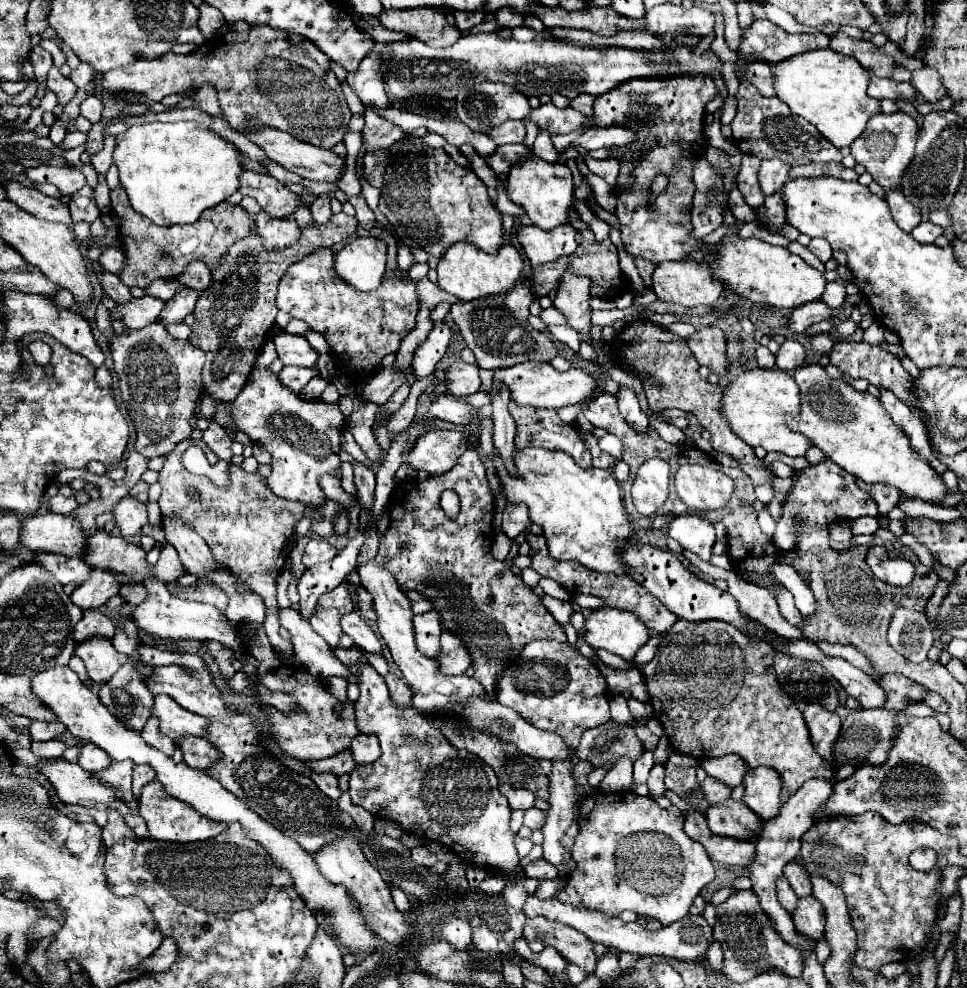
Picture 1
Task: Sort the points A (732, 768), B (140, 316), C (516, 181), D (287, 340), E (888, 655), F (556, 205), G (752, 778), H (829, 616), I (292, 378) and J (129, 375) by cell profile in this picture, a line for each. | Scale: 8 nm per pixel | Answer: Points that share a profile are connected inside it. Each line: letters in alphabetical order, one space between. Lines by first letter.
A
B
C F
D
E H
G
I
J

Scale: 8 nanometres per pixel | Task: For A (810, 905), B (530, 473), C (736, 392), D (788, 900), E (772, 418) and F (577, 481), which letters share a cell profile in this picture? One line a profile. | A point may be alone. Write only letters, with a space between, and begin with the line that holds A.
A
B F
C E
D

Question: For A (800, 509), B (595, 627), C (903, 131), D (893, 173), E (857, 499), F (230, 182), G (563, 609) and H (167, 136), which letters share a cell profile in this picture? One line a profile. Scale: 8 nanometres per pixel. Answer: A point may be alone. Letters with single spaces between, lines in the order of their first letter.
A E
B
C D
F H
G

